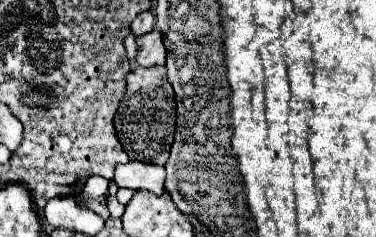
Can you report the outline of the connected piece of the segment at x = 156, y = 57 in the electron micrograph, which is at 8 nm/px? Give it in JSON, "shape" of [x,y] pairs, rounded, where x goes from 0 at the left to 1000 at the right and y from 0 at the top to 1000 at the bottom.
{"shape":[[[407,127],[396,143],[380,143],[375,160],[364,160],[364,194],[370,194],[370,236],[364,236],[364,270],[370,278],[418,278],[418,270],[439,270],[439,186],[434,186],[434,152],[423,127]]]}

